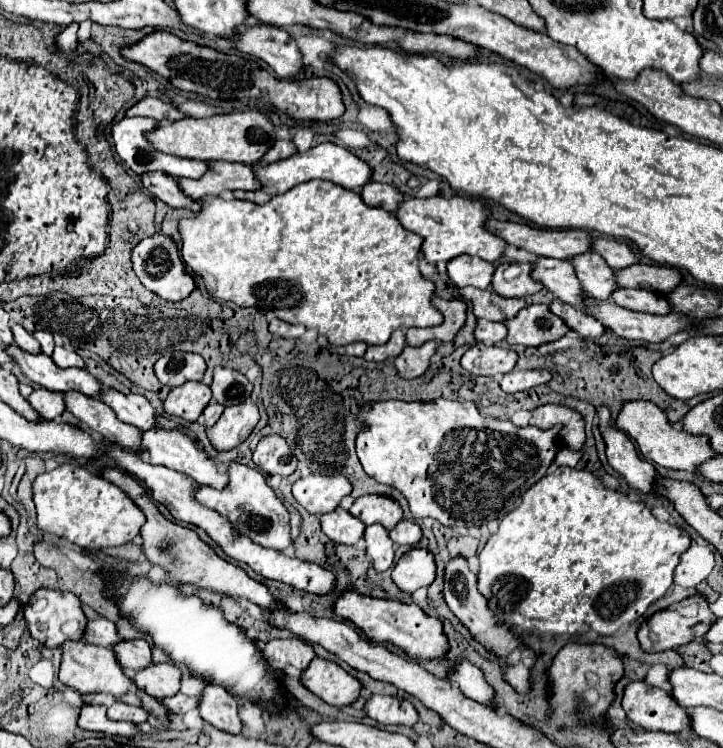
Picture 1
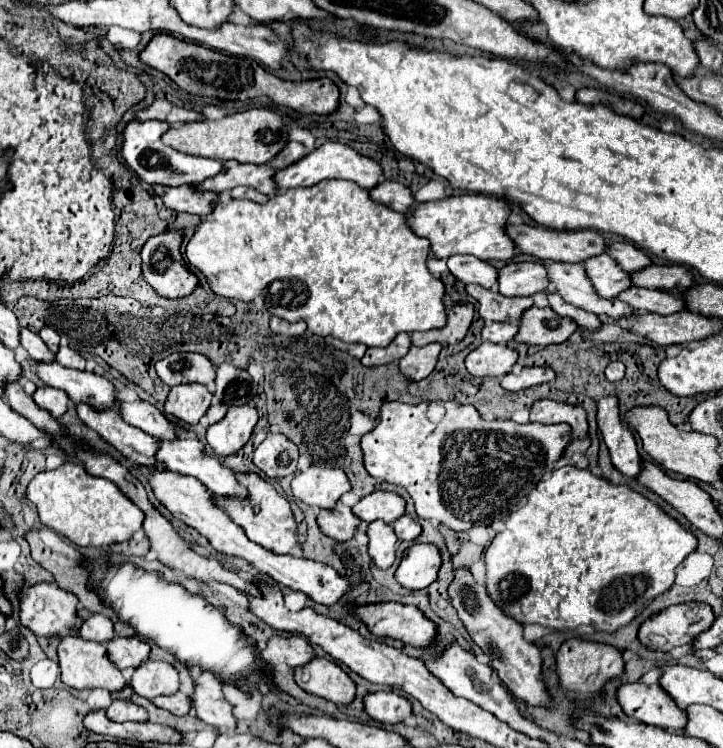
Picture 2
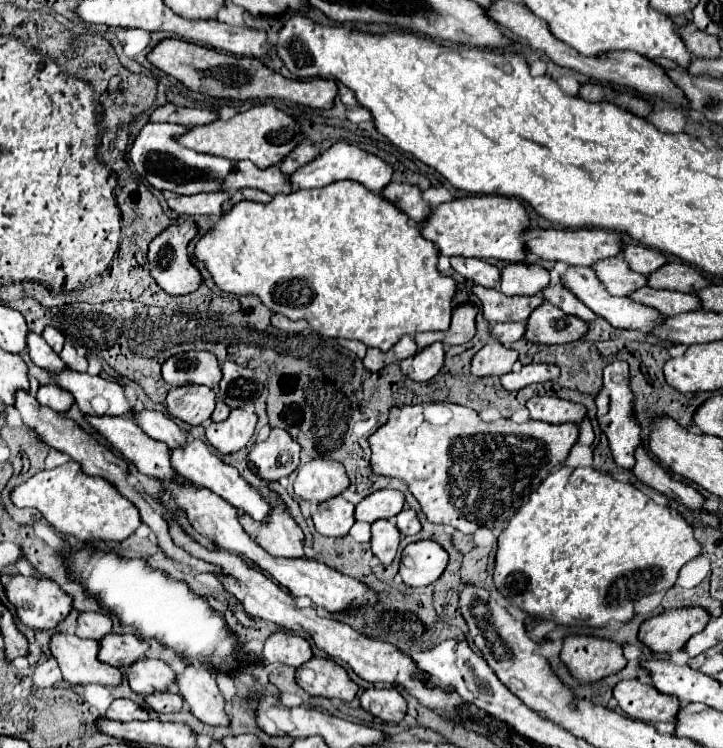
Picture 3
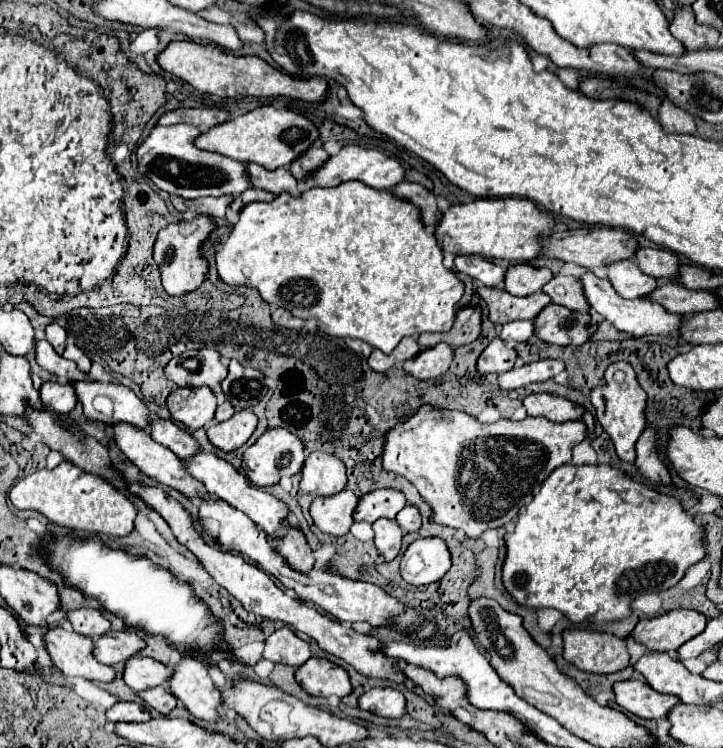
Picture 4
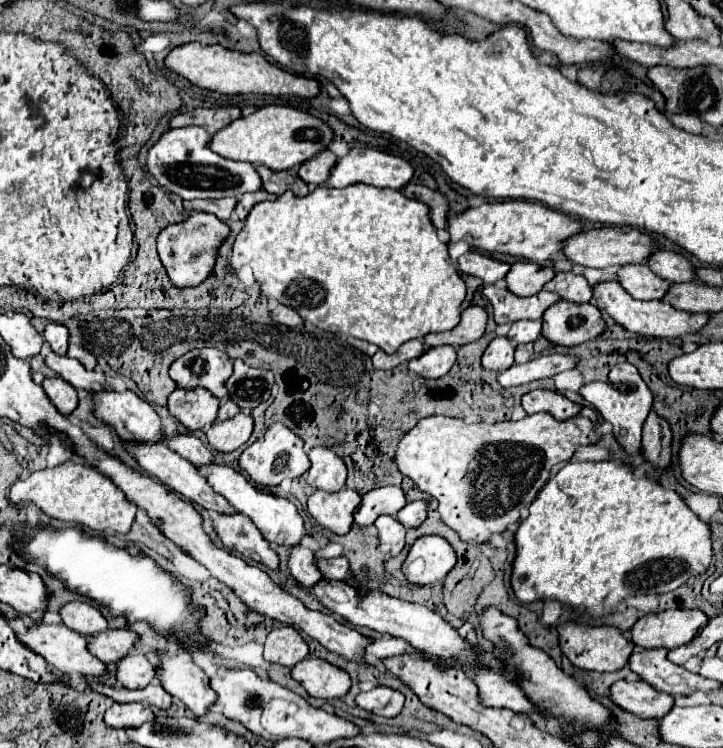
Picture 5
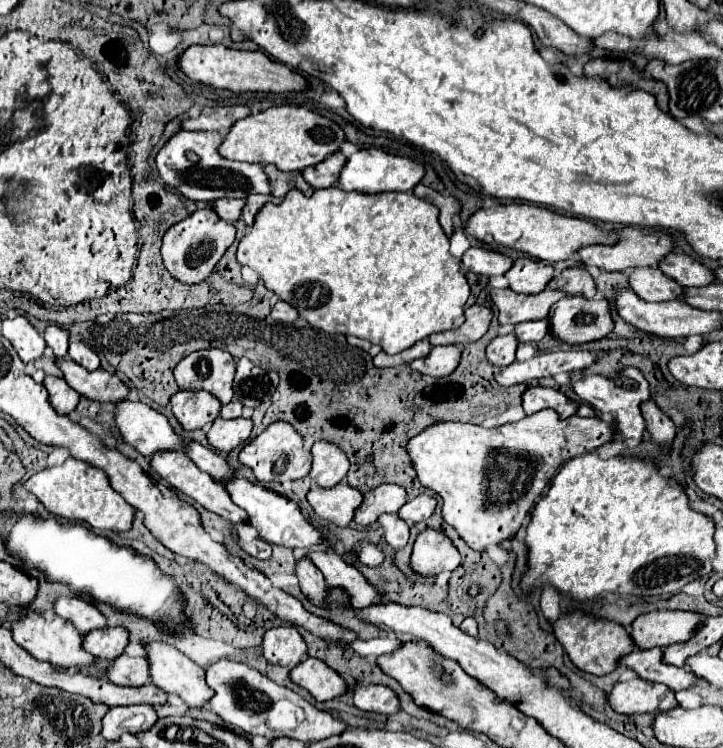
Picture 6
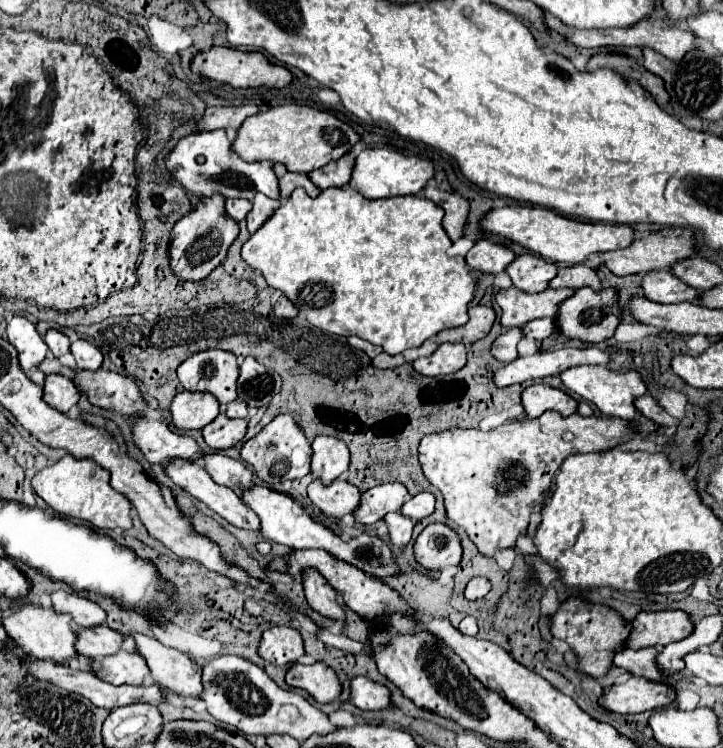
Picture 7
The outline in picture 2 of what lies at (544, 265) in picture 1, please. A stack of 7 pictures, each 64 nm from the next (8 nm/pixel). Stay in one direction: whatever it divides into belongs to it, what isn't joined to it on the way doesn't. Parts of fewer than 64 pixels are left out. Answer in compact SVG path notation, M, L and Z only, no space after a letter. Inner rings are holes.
M552 262L546 266L550 282L556 284L556 290L562 294L562 298L578 308L584 308L594 314L604 314L612 318L614 322L628 318L636 314L632 306L618 298L602 298L594 290L590 278L586 276L586 270L582 264L562 264L562 262Z

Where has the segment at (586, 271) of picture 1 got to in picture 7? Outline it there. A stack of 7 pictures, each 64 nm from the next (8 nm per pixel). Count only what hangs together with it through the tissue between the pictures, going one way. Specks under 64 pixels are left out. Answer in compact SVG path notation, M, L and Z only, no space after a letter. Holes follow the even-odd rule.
M670 270L648 272L642 278L642 288L648 300L660 304L678 304L678 302L698 302L700 290L688 286L676 278Z

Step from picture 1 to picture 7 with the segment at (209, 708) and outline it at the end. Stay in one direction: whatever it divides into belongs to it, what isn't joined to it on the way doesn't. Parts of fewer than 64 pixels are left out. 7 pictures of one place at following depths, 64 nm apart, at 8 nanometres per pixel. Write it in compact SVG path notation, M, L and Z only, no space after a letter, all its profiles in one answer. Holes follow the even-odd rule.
M134 632L138 654L146 660L154 684L168 688L180 696L198 696L202 692L202 668L184 652L164 646L152 636Z

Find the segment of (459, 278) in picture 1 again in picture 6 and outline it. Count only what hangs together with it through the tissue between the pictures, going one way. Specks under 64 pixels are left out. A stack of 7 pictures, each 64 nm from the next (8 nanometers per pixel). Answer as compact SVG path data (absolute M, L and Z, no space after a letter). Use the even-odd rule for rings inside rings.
M472 246L464 256L462 256L462 266L466 270L472 270L476 274L484 276L500 276L506 274L512 266L512 258L494 252L484 246Z

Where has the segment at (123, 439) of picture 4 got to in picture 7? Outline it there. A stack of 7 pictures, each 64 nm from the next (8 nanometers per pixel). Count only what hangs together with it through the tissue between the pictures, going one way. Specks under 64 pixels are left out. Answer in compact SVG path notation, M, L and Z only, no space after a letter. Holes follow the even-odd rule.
M174 460L166 468L166 474L176 486L190 492L194 498L204 502L230 524L246 530L258 530L258 516L240 502L240 496L236 496L230 488L216 484L210 474L196 462Z

